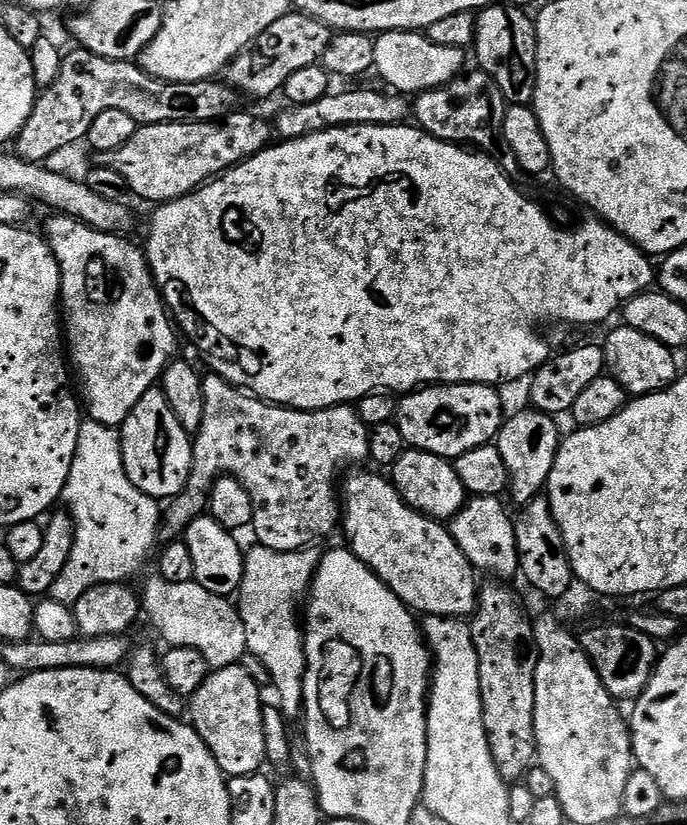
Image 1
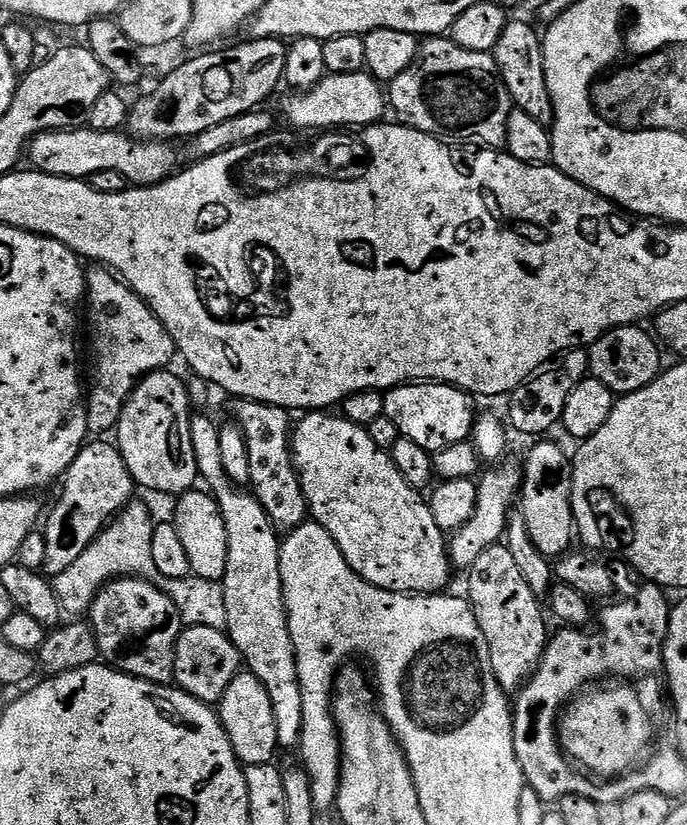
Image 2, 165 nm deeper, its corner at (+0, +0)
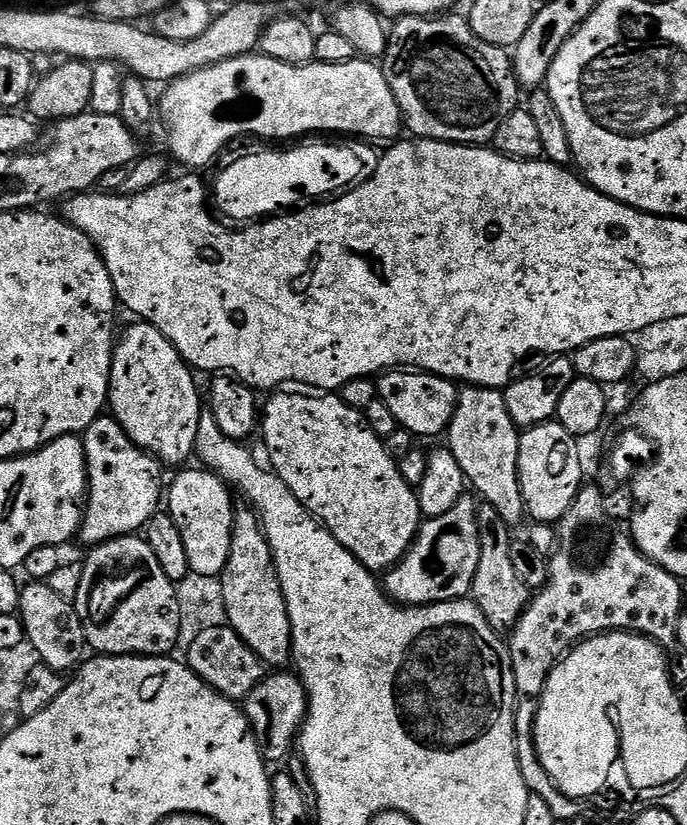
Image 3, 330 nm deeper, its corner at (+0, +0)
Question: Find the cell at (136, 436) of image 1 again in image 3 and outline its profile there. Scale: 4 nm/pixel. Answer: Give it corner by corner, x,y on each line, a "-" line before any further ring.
132,323
136,324
130,325
125,332
123,329
122,335
114,344
107,407
110,415
119,422
122,430
126,430
126,434
139,448
143,448
165,465
180,464
196,451
198,422
202,411
202,392
196,389
197,377
178,354
175,346
168,341
166,334
159,332
152,324

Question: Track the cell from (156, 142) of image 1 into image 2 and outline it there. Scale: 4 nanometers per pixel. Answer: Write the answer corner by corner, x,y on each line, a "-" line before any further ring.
87,126
67,128
61,132
40,132
28,142
26,160
42,174
71,180
88,180
102,171
122,174
132,186
160,184
177,171
176,152
171,143
162,140
145,140
131,134
99,132

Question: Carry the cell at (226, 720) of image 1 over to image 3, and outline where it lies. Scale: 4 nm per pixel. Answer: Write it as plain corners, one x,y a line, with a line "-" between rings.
288,670
265,675
264,680
254,688
247,700
243,701
243,710
248,715
248,725
257,737
262,738
262,751
269,761
280,760
288,751
293,751
304,718
308,714
308,690
299,675

